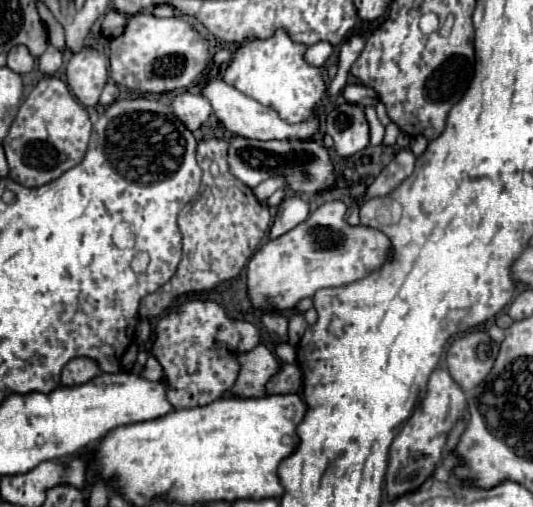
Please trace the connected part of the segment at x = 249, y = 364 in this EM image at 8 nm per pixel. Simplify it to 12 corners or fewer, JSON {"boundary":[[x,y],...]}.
{"boundary":[[258,344],[238,358],[232,396],[260,398],[278,360]]}

